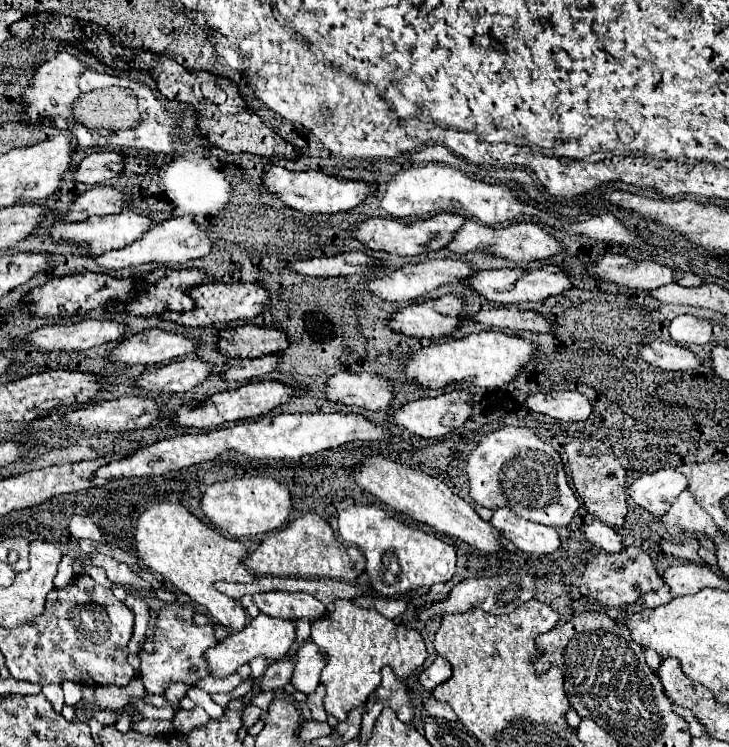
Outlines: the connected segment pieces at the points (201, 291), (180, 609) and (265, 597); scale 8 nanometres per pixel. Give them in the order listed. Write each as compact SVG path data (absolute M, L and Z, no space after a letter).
M203 283L199 287L191 289L191 297L195 299L195 309L187 313L175 313L175 311L165 311L163 317L171 319L179 325L185 327L203 327L203 325L213 325L213 323L227 323L233 319L253 319L265 305L269 305L269 293L265 293L263 285L253 285L253 283Z
M173 603L161 609L157 625L153 629L155 651L147 655L143 651L143 685L147 693L161 695L173 683L185 683L187 687L197 685L203 677L209 675L209 665L205 665L205 649L217 645L213 625L195 625L195 609L189 605Z
M281 591L255 593L253 603L265 615L291 619L291 621L295 621L299 617L309 617L313 621L327 613L325 607L309 593L281 593Z

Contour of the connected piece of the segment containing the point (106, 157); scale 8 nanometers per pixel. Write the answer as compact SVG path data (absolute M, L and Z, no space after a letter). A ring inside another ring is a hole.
M97 151L87 155L77 171L75 171L75 179L89 183L89 185L99 185L103 181L109 181L113 177L117 177L125 167L125 159L121 153L115 151Z

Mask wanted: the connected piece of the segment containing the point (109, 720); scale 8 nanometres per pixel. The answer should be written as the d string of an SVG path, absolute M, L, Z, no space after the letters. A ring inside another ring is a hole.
M97 709L93 713L93 717L101 723L101 725L115 725L117 721L117 711L105 711L105 709Z

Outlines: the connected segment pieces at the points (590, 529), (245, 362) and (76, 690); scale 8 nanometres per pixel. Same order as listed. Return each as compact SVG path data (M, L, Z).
M597 519L585 527L585 537L591 543L599 545L603 551L609 551L609 553L617 553L617 551L623 549L621 535L615 529L611 529L609 525L605 525L605 523L597 521Z
M271 353L271 355L259 357L259 359L241 359L239 365L227 369L223 373L223 377L229 379L229 381L245 381L245 379L261 377L261 375L267 375L267 373L275 371L279 361L281 361L279 353Z
M65 681L61 683L63 687L64 699L67 705L77 705L81 701L81 685L73 683L73 681Z

